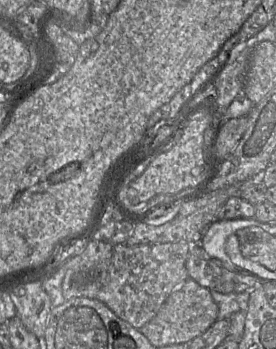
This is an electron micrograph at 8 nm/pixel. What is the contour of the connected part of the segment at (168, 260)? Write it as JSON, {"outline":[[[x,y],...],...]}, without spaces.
{"outline":[[[188,242],[115,245],[108,283],[99,291],[97,299],[119,318],[141,329],[156,316],[173,289],[190,278],[186,268],[190,247]]]}

